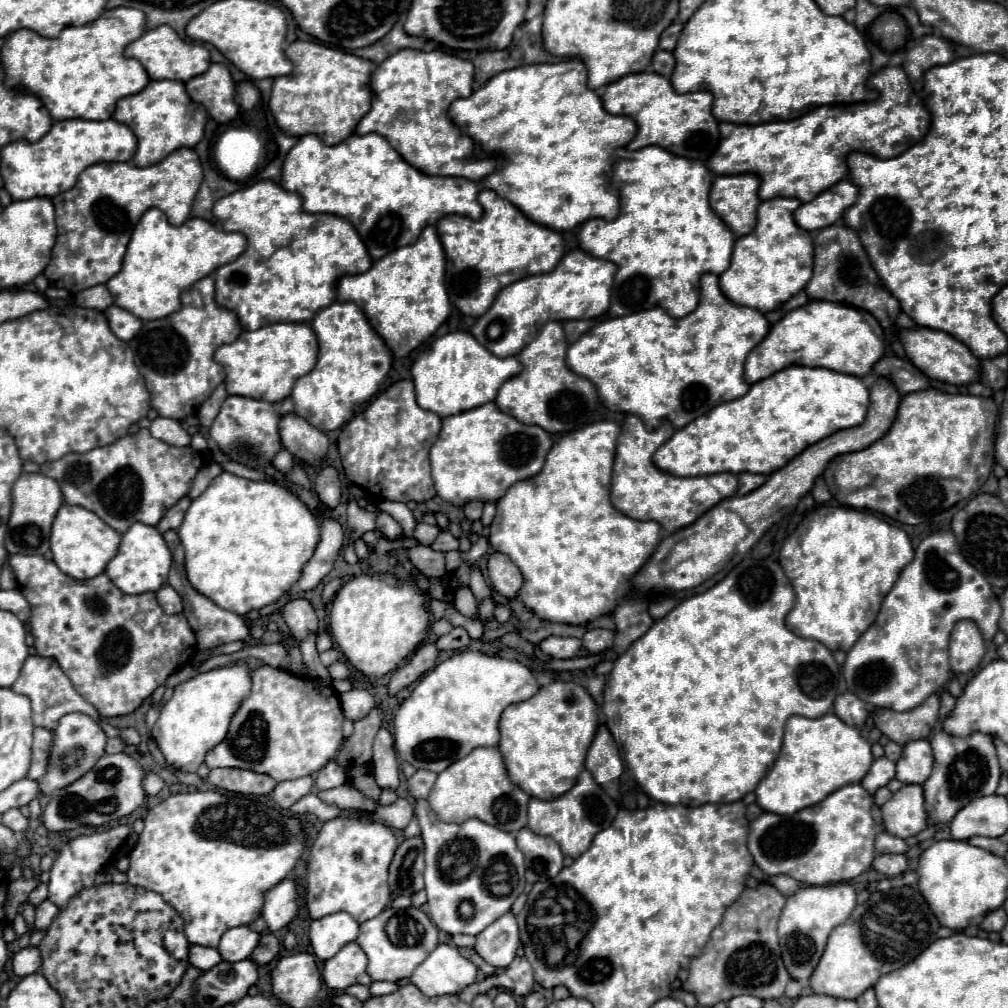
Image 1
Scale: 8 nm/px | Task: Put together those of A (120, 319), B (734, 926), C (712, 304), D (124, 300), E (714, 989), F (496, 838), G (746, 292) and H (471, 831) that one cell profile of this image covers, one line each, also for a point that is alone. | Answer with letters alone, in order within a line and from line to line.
A
B E
C
D
F H
G

